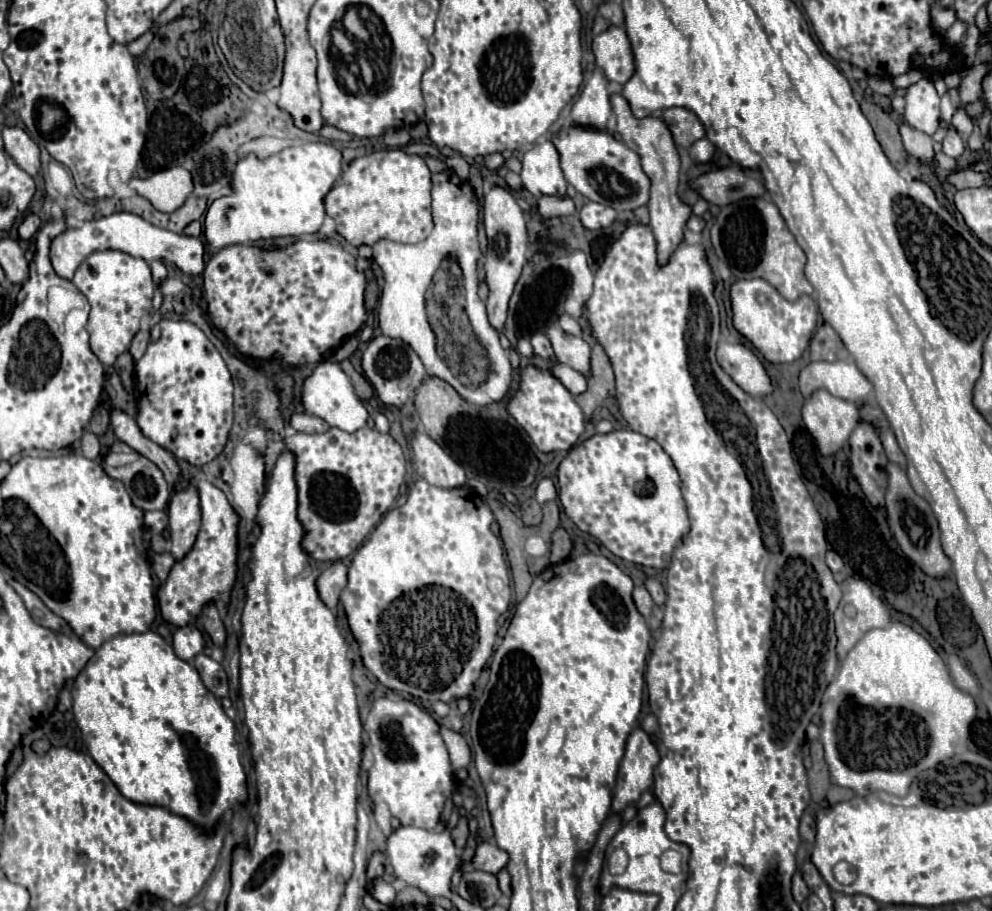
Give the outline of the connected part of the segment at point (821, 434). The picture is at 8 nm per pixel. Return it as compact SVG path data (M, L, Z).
M819 389L805 399L803 421L815 439L819 453L831 457L845 447L851 431L859 423L859 411L853 403Z

